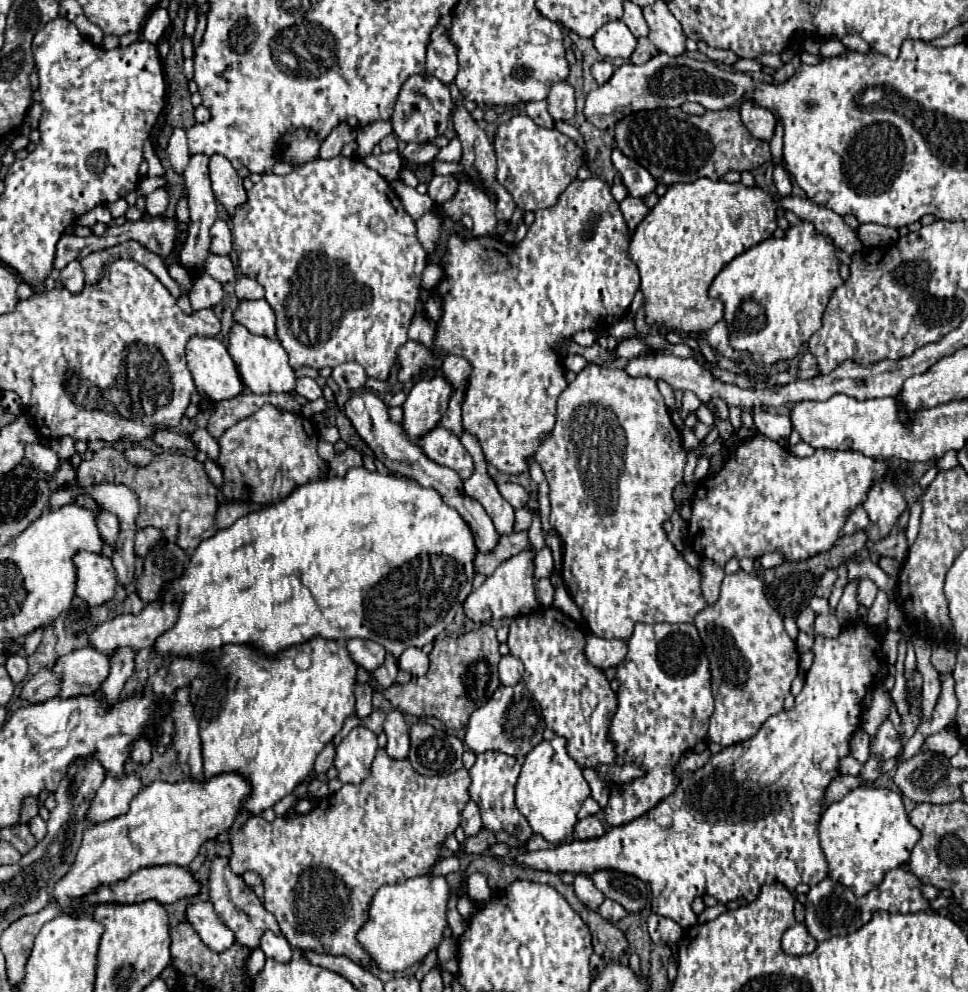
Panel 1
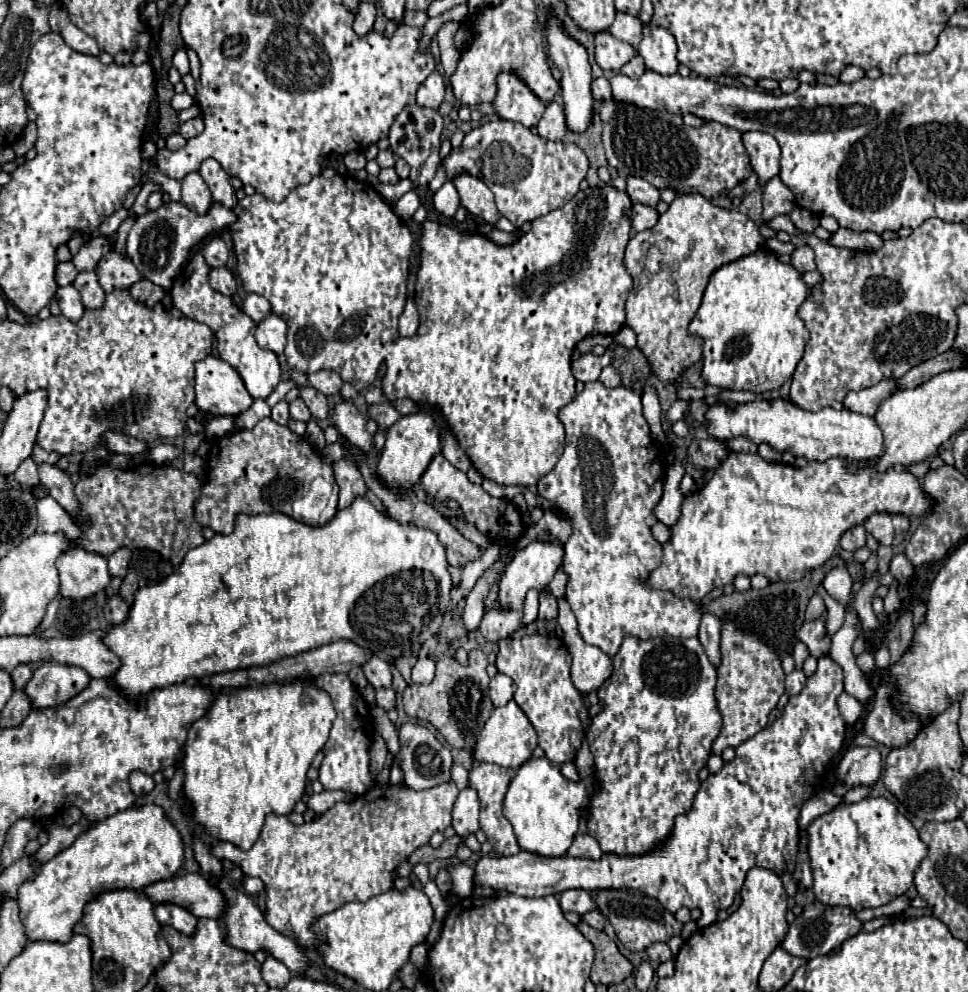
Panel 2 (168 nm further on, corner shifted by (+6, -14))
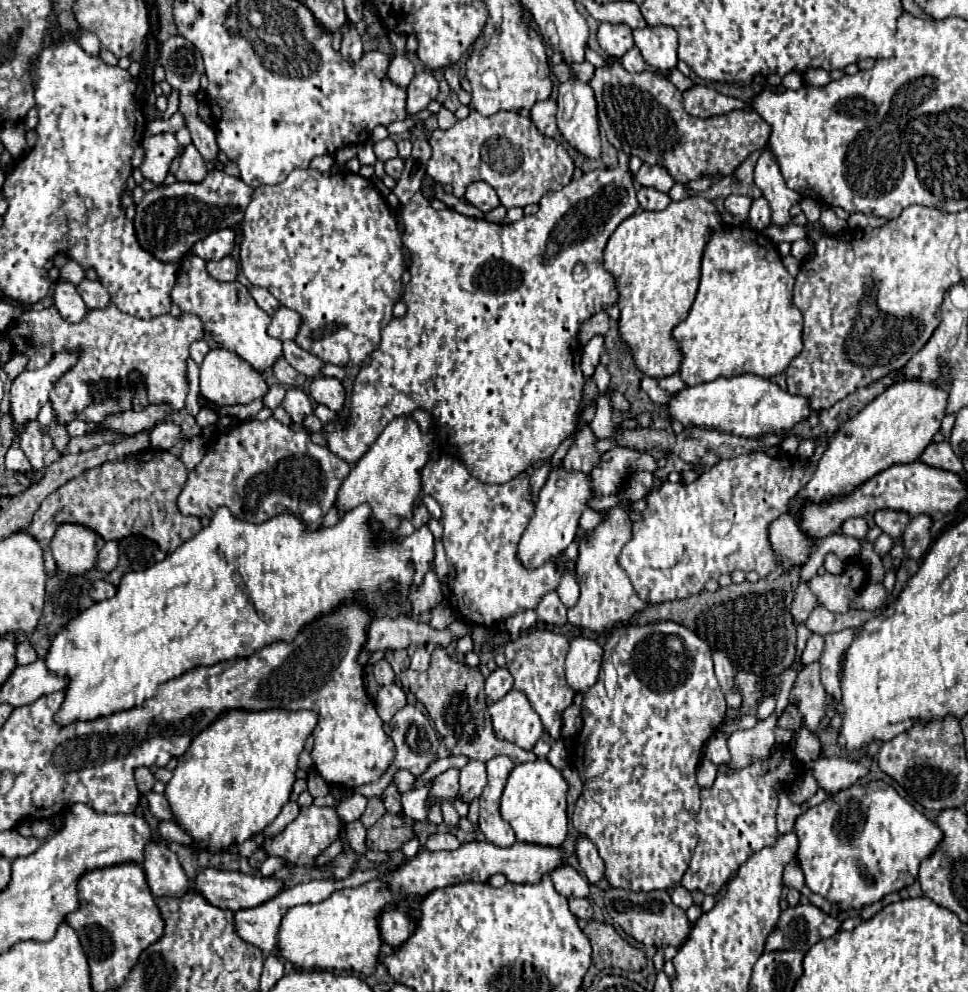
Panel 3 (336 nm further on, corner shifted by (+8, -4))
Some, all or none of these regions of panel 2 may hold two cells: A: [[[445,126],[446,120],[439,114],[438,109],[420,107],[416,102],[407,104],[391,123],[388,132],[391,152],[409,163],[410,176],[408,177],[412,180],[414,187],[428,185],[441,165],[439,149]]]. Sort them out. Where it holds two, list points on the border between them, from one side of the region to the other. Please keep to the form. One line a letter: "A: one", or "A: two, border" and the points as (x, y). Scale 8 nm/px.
A: one

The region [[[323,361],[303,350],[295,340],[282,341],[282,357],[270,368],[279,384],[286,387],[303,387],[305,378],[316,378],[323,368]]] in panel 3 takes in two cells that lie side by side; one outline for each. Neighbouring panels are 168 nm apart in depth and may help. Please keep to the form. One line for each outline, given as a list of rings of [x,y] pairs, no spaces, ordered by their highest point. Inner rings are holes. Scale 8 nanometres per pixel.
[[[294,339],[282,341],[282,357],[305,378],[316,378],[324,364],[317,356],[301,349]]]
[[[277,358],[273,366],[270,366],[279,384],[286,387],[303,387],[305,377],[301,373],[297,372],[295,368],[285,361],[285,358]]]

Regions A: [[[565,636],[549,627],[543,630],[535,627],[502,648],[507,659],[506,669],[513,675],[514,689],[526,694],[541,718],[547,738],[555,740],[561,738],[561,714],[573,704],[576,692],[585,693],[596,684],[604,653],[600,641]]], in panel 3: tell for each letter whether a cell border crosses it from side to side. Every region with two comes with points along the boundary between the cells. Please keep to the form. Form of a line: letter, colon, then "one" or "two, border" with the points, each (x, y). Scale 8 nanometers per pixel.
A: two, border (569, 638), (569, 645), (563, 662), (563, 672), (566, 683), (575, 693)

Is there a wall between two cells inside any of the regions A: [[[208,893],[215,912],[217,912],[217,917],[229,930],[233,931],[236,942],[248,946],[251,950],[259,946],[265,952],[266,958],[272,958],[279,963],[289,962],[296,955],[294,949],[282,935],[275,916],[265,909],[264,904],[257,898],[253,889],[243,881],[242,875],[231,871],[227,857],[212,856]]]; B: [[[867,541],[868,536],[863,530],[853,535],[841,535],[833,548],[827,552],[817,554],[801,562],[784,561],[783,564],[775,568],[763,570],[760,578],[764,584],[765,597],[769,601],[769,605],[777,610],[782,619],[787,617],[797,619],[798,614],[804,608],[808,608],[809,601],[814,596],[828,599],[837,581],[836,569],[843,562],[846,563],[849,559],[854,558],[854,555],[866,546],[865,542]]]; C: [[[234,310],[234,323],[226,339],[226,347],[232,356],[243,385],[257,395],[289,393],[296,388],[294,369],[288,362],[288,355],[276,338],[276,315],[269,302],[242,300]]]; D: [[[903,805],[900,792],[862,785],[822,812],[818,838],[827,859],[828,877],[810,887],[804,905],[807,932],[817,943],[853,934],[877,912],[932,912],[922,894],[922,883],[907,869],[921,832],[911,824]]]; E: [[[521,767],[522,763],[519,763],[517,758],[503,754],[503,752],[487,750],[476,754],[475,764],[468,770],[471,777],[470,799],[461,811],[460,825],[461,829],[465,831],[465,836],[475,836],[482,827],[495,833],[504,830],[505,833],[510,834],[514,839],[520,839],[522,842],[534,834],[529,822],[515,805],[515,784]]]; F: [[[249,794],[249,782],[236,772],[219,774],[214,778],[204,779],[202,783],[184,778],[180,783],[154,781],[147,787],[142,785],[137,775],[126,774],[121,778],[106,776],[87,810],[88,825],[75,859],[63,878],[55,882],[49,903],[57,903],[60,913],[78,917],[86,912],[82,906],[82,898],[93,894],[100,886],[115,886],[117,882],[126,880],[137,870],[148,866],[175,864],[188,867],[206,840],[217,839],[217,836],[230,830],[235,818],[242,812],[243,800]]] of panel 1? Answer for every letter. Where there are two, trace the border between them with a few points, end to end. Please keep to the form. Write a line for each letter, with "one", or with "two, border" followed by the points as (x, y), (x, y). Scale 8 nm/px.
A: two, border (281, 935), (268, 930), (260, 938), (260, 946)
B: two, border (835, 569), (829, 568), (816, 582), (813, 589), (814, 595)
C: two, border (234, 322), (240, 322), (253, 333), (266, 337), (275, 337)
D: two, border (906, 867), (891, 869), (877, 887), (859, 896), (828, 877)
E: two, border (470, 799), (479, 808), (483, 826)
F: two, border (143, 786), (130, 800), (128, 809), (124, 813), (105, 821), (90, 822), (88, 824)

